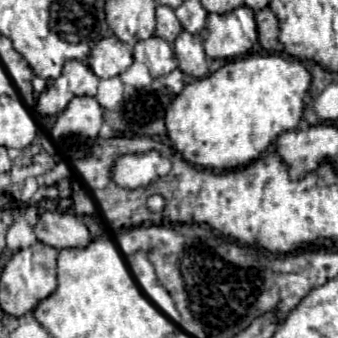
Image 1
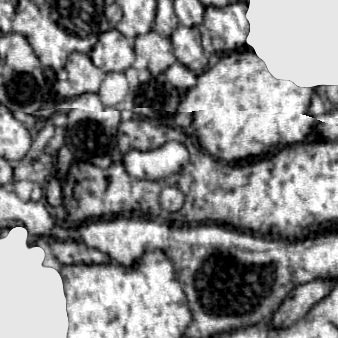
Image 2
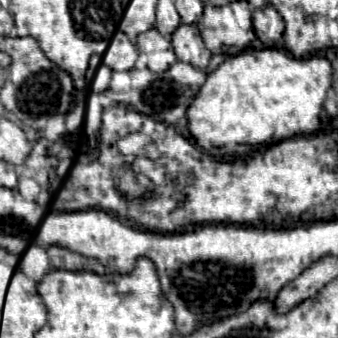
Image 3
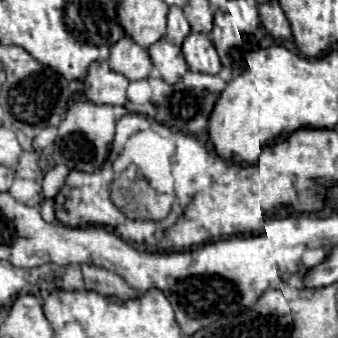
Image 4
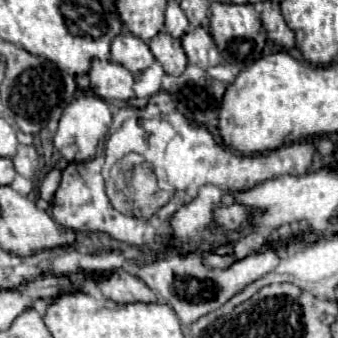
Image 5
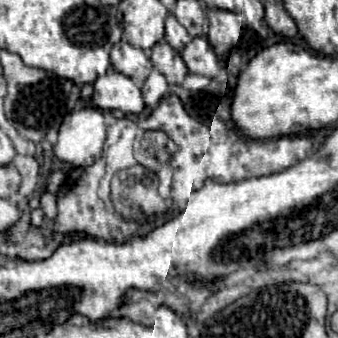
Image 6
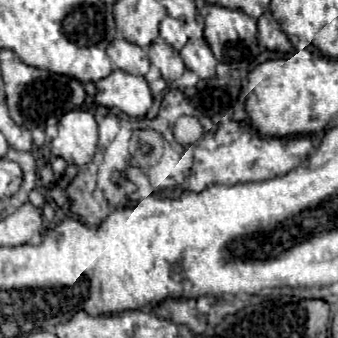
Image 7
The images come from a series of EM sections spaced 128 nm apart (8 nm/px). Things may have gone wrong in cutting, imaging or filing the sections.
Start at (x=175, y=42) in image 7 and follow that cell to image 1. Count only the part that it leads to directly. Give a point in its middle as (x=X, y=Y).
(x=169, y=27)

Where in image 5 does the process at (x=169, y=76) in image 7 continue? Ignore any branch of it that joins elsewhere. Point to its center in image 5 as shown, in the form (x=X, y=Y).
(x=168, y=51)

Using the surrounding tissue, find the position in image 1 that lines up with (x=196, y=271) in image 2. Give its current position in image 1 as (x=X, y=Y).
(x=181, y=276)

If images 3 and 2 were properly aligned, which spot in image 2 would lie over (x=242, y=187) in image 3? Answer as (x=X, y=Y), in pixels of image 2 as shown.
(x=257, y=190)

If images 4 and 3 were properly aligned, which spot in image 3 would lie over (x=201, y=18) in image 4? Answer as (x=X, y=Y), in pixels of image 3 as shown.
(x=192, y=8)

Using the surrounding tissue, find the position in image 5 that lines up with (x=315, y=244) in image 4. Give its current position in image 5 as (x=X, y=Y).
(x=316, y=251)

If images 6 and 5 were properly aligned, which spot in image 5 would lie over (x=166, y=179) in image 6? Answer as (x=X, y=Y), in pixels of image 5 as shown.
(x=168, y=170)

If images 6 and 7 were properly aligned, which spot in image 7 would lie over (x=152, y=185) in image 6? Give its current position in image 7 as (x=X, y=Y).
(x=148, y=183)

